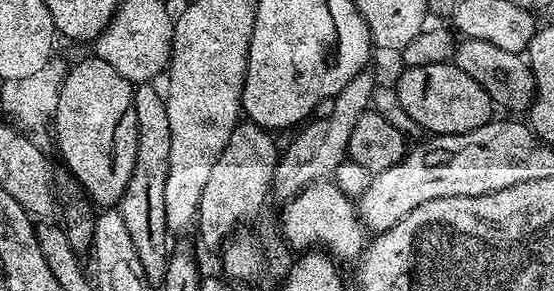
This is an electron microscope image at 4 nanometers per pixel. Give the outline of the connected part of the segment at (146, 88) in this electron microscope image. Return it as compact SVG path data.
M146 82L136 84L133 88L137 122L135 169L131 173L131 181L127 181L127 189L122 193L119 204L121 216L127 225L127 233L131 233L131 241L135 241L135 249L146 269L153 269L160 261L161 238L166 238L167 235L163 191L167 189L167 169L171 157L171 121L167 121L165 95L153 87L155 86L152 82Z

